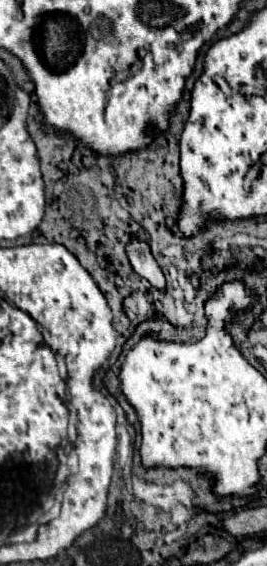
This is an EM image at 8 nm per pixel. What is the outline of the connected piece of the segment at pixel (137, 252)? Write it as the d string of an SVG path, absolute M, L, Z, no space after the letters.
M137 237L131 239L131 243L127 245L127 255L131 261L131 267L143 277L147 279L153 287L157 287L159 291L165 291L165 277L155 261L155 257L149 251L149 245Z

